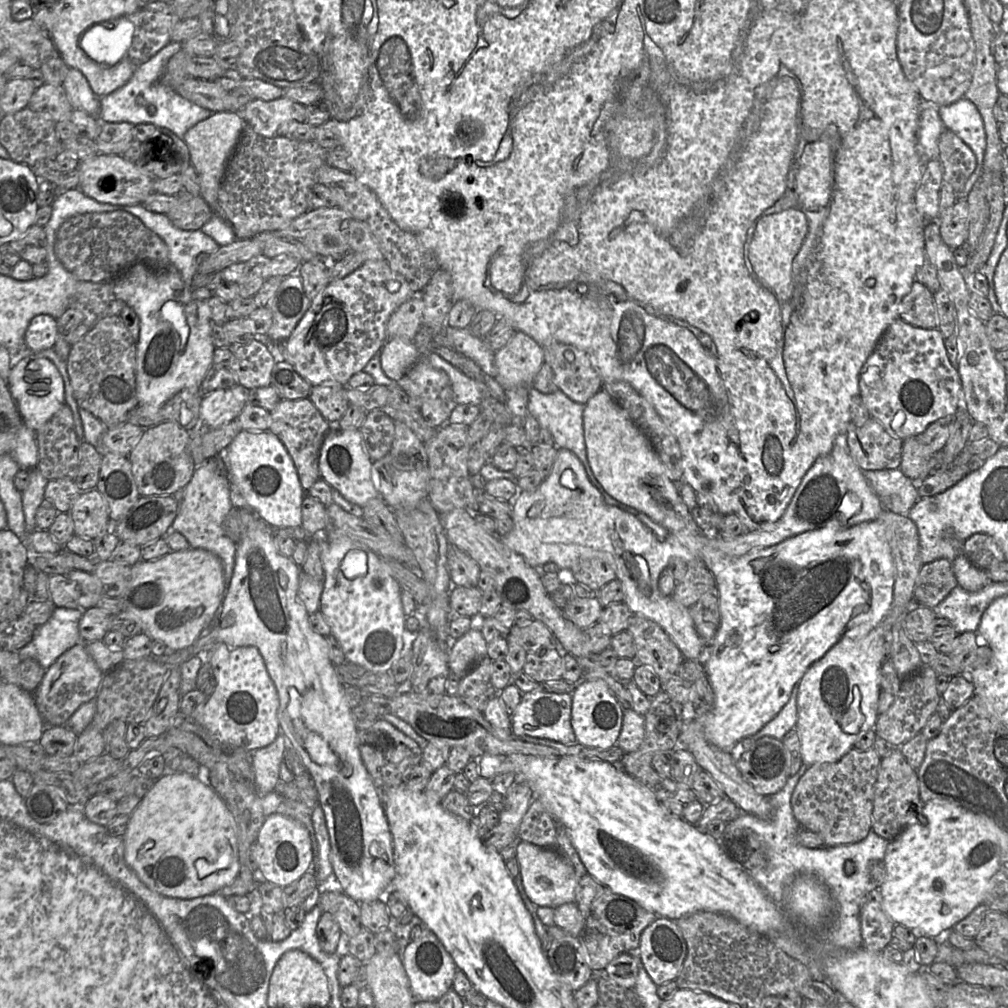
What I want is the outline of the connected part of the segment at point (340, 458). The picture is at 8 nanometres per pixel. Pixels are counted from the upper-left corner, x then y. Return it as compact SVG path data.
M333 426L326 435L319 456L321 478L352 503L363 507L370 499L380 497L372 480L372 464L360 430L337 430Z

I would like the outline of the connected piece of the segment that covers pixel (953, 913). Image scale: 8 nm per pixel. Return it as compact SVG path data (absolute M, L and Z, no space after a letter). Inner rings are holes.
M934 799L923 805L918 821L906 827L897 837L891 840L887 846L884 857L886 876L879 890L882 895L883 907L894 924L901 924L917 935L934 938L940 942L944 941L949 930L959 921L968 916L977 906L984 903L986 894L991 889L991 880L997 873L1002 852L1002 830L988 817L976 814L957 803L947 800Z

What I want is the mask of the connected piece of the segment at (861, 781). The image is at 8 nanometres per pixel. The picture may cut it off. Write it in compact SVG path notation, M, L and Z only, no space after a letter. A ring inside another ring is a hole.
M852 748L836 762L811 765L799 779L792 793L791 806L795 819L802 828L820 835L827 847L862 841L872 830L874 786L880 763L881 757L874 748L867 751Z

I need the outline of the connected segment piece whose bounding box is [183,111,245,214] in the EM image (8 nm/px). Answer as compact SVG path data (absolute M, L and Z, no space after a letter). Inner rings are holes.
M223 111L213 113L209 118L198 122L191 127L184 135L183 140L187 144L190 152L190 161L195 167L200 181L201 196L212 208L214 212L219 213L218 192L220 183L225 173L227 162L241 136L244 129L244 120L238 111Z

